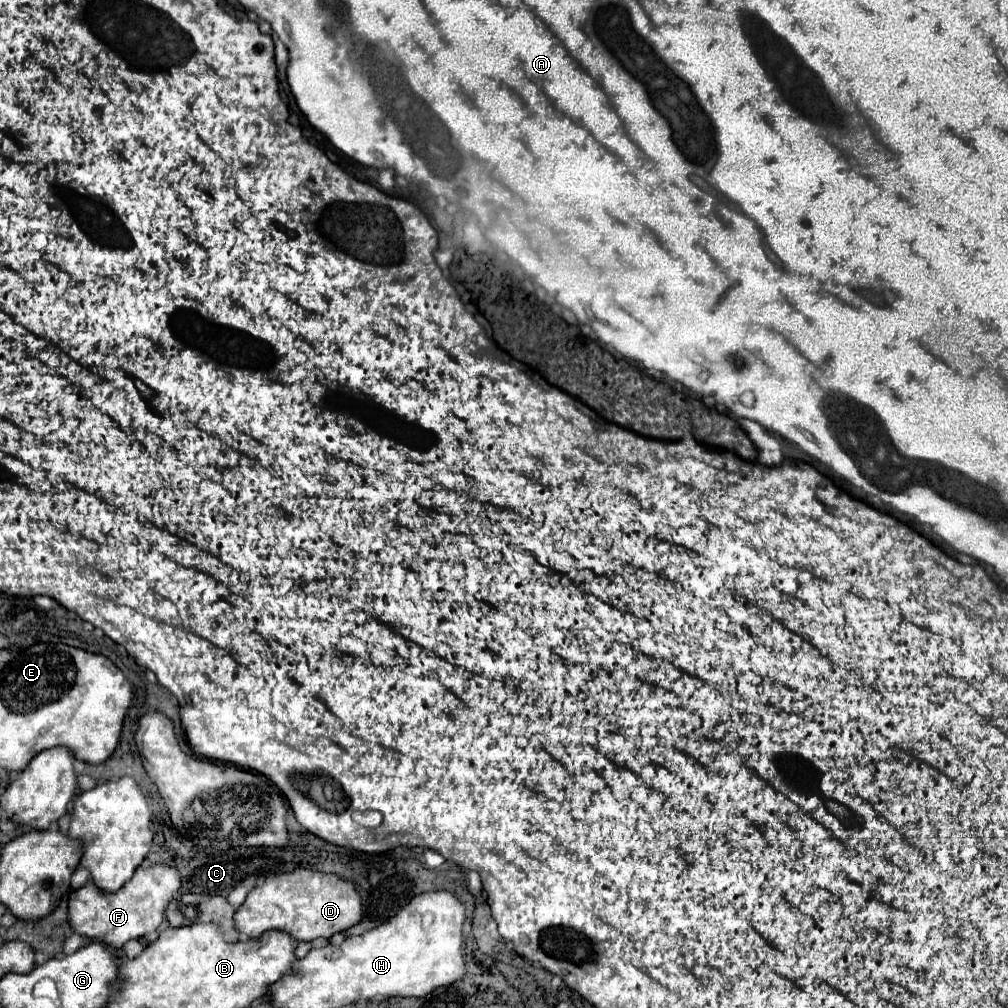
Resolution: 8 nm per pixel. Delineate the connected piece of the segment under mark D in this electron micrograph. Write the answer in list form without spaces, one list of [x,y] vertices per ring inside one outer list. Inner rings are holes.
[[[295,869],[293,873],[271,875],[265,885],[251,889],[245,903],[235,911],[235,929],[249,939],[257,939],[261,933],[277,929],[289,933],[295,941],[315,941],[319,937],[329,939],[357,925],[361,917],[361,897],[351,883],[345,883],[337,875]]]

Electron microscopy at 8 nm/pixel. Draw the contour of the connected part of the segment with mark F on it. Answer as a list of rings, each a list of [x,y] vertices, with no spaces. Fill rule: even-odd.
[[[151,865],[137,869],[135,875],[117,891],[101,893],[93,881],[69,895],[69,925],[73,933],[105,943],[109,947],[123,947],[129,939],[139,939],[153,933],[165,921],[165,907],[181,887],[181,875],[171,865]]]

